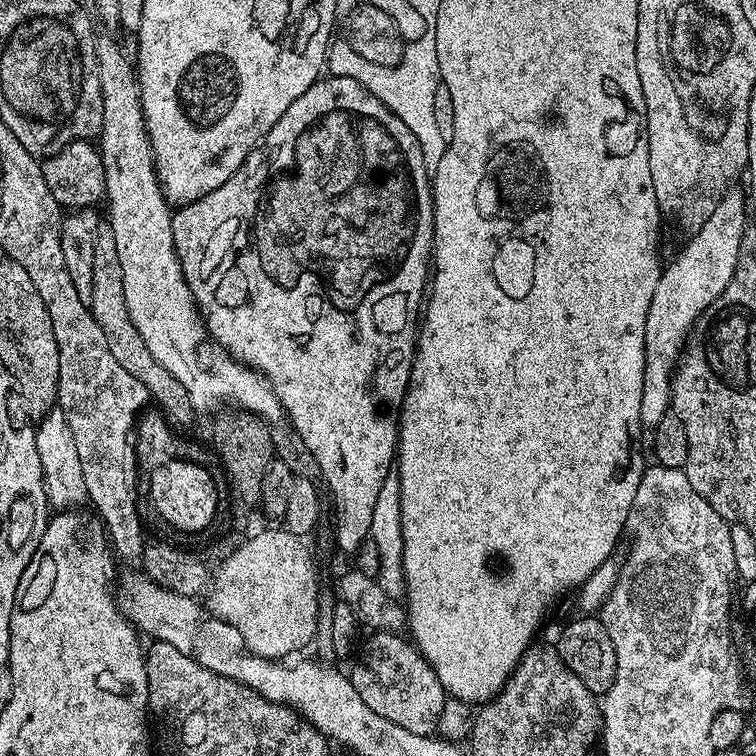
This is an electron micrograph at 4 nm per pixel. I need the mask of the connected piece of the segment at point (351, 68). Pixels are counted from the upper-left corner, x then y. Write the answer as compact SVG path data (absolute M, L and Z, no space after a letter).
M429 34L411 41L404 56L393 68L367 62L362 54L356 52L355 45L349 39L346 41L336 38L329 43L325 67L331 76L354 78L369 94L384 101L384 105L414 134L424 155L426 167L429 170L436 169L438 162L442 162L448 142L442 140L437 123L434 122L434 102L442 88L435 35Z

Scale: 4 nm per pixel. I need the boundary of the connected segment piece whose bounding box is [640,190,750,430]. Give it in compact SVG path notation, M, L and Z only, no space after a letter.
M725 191L722 198L717 199L714 210L708 215L704 225L689 235L692 237L689 238L688 245L677 254L676 261L661 271L658 286L654 290L654 298L650 298L650 310L644 323L644 381L640 410L640 423L645 429L654 430L658 422L662 422L662 418L669 415L672 403L672 374L676 371L676 361L684 351L688 334L695 326L696 319L718 299L722 290L726 290L726 286L730 286L736 273L744 229L749 227L750 220L748 208L744 205L745 193L732 191Z

